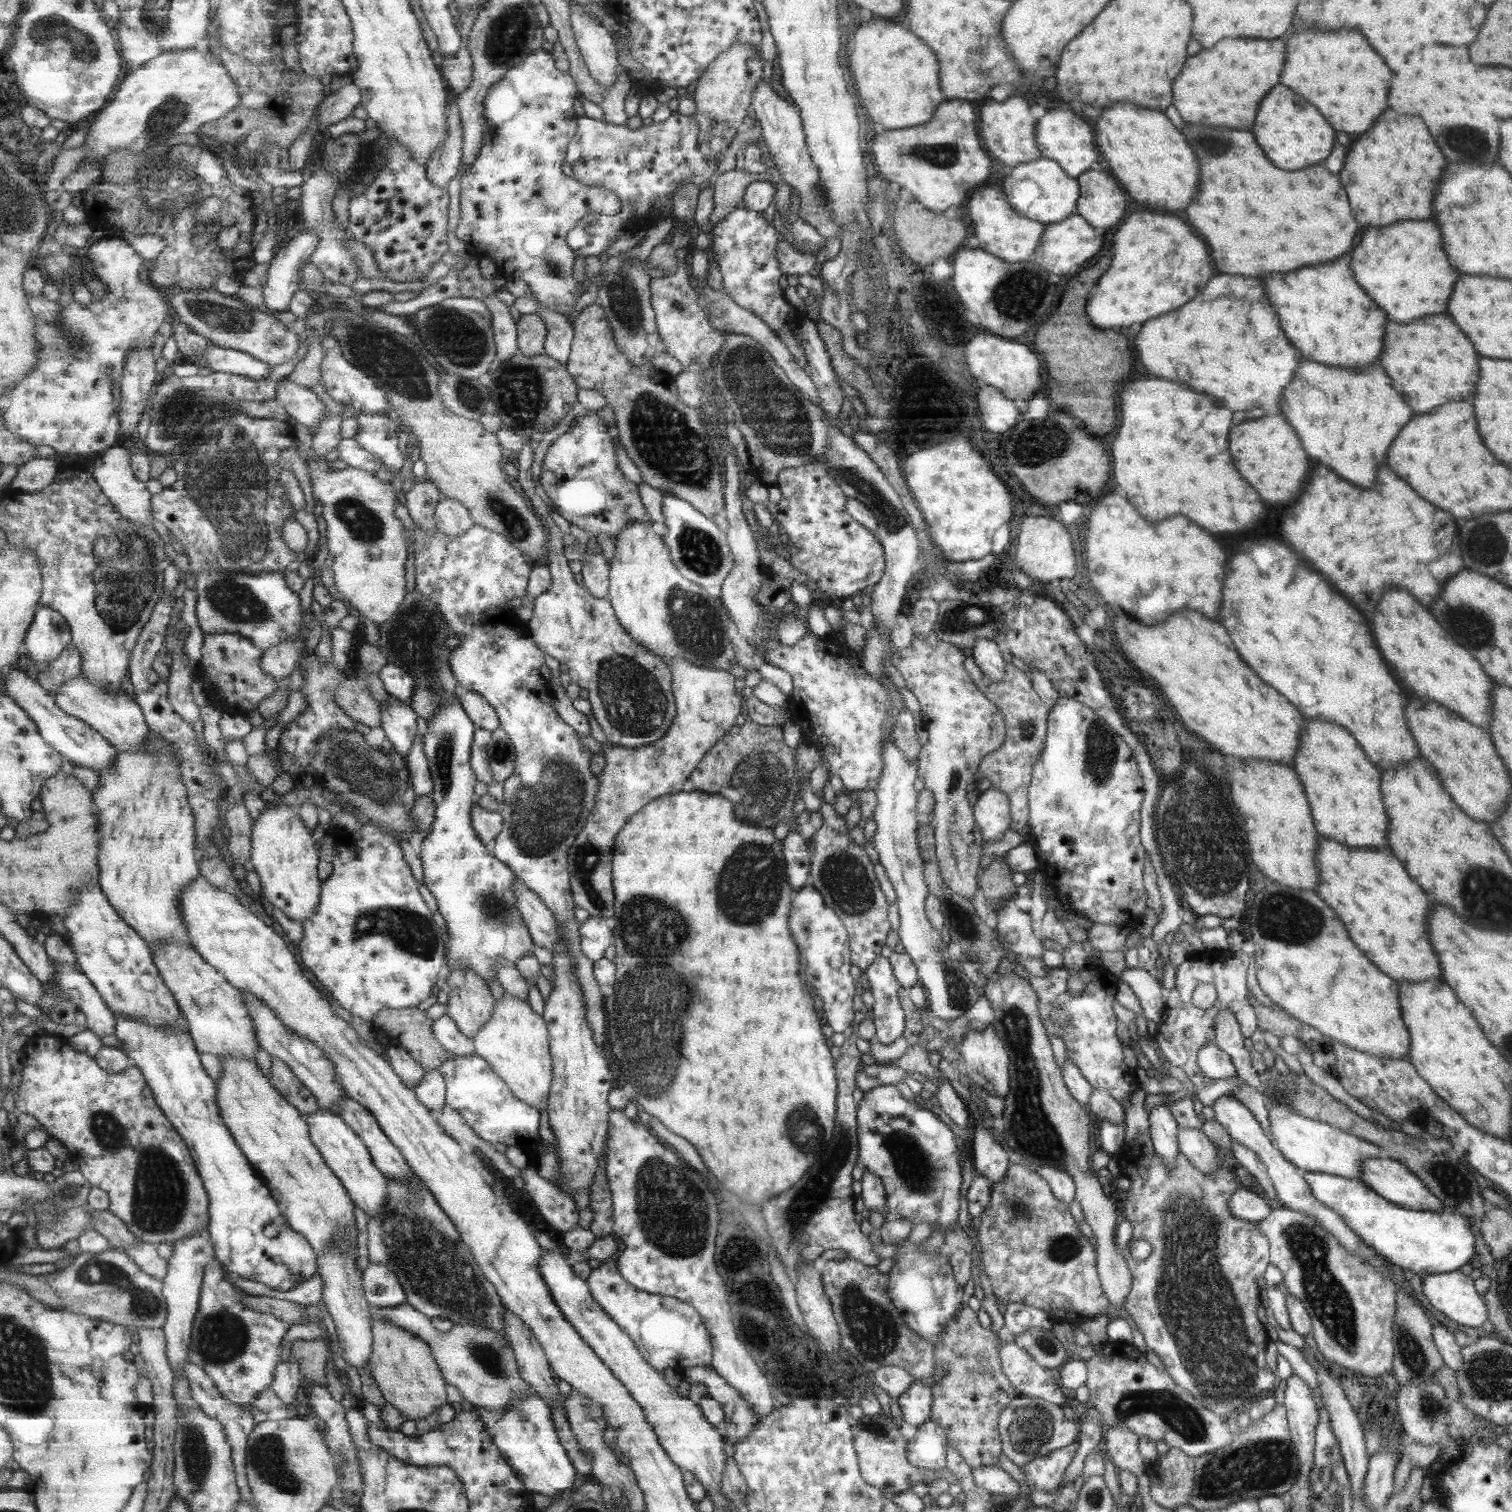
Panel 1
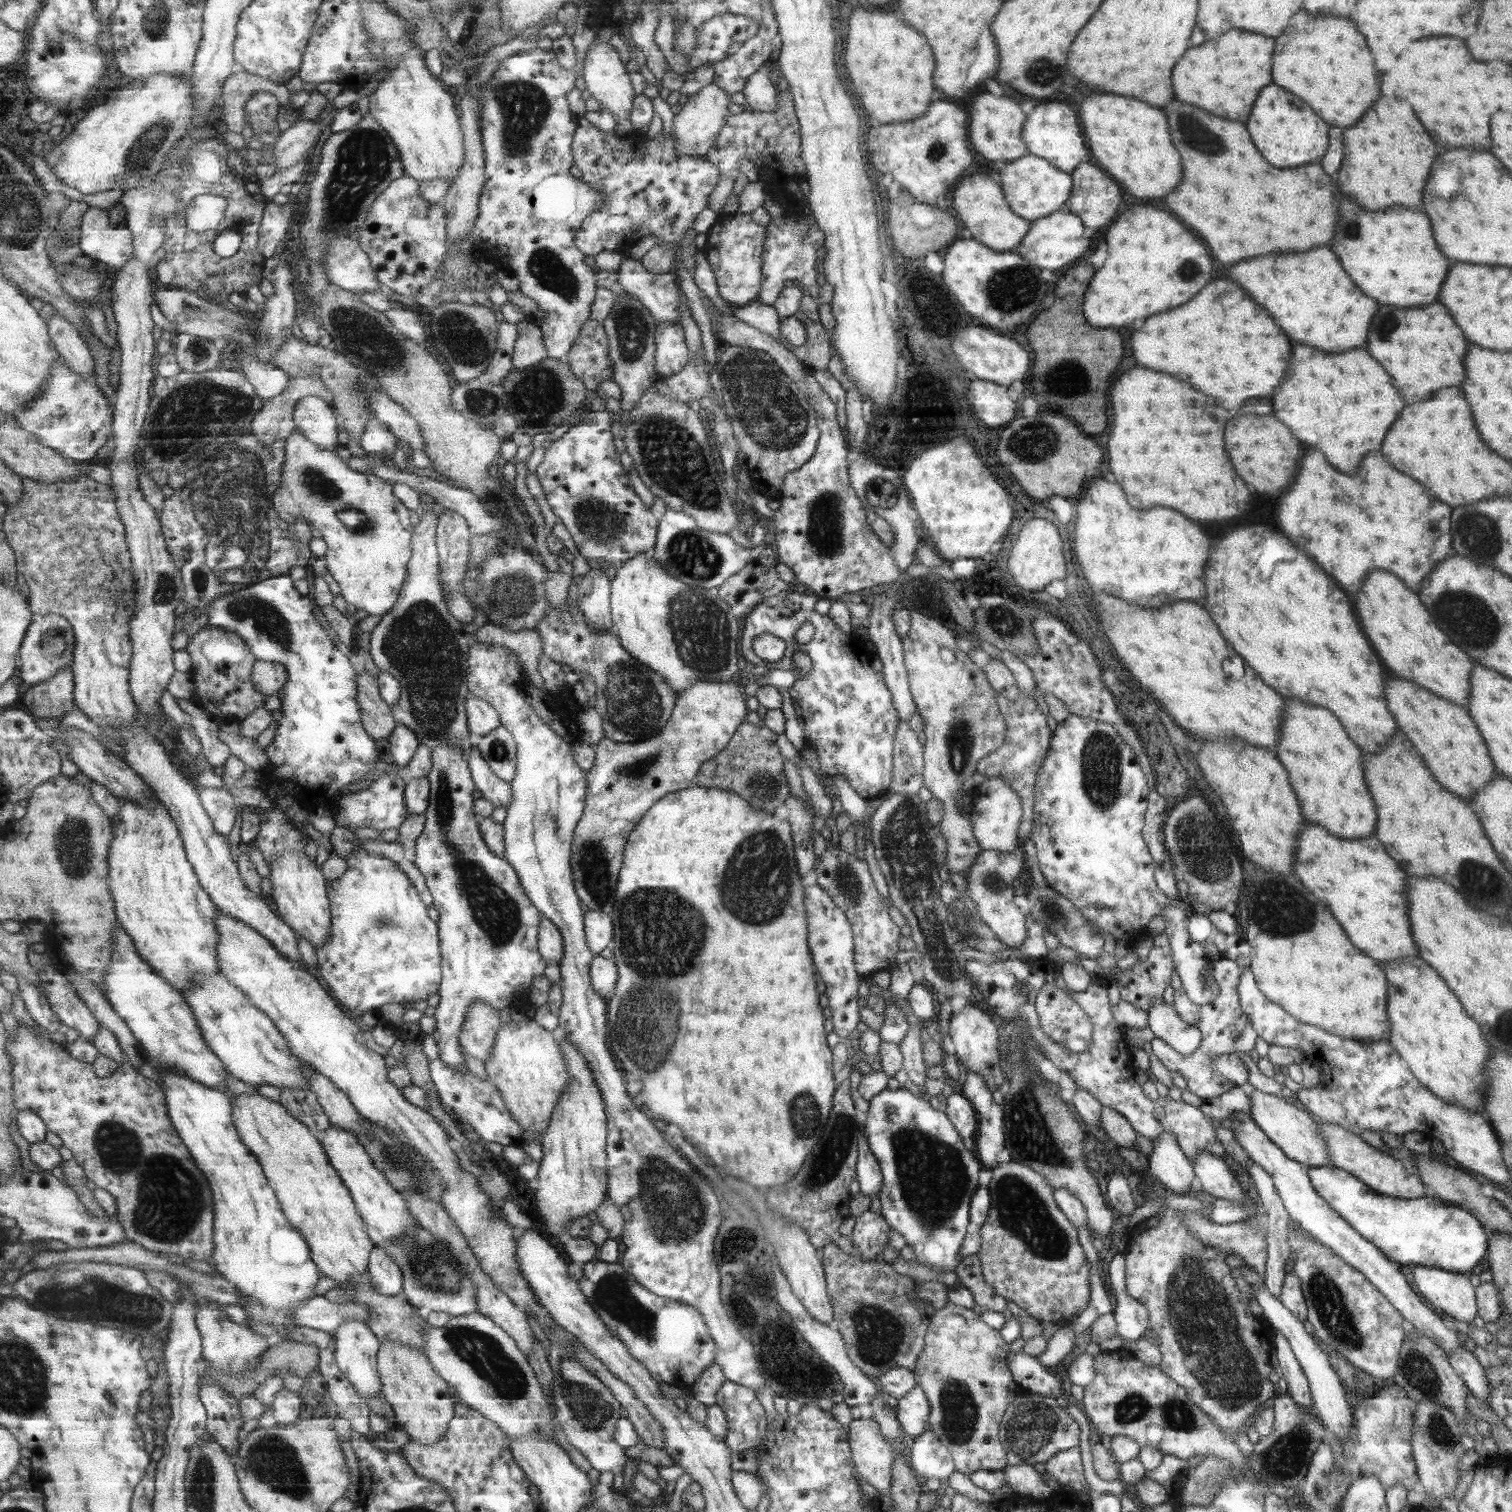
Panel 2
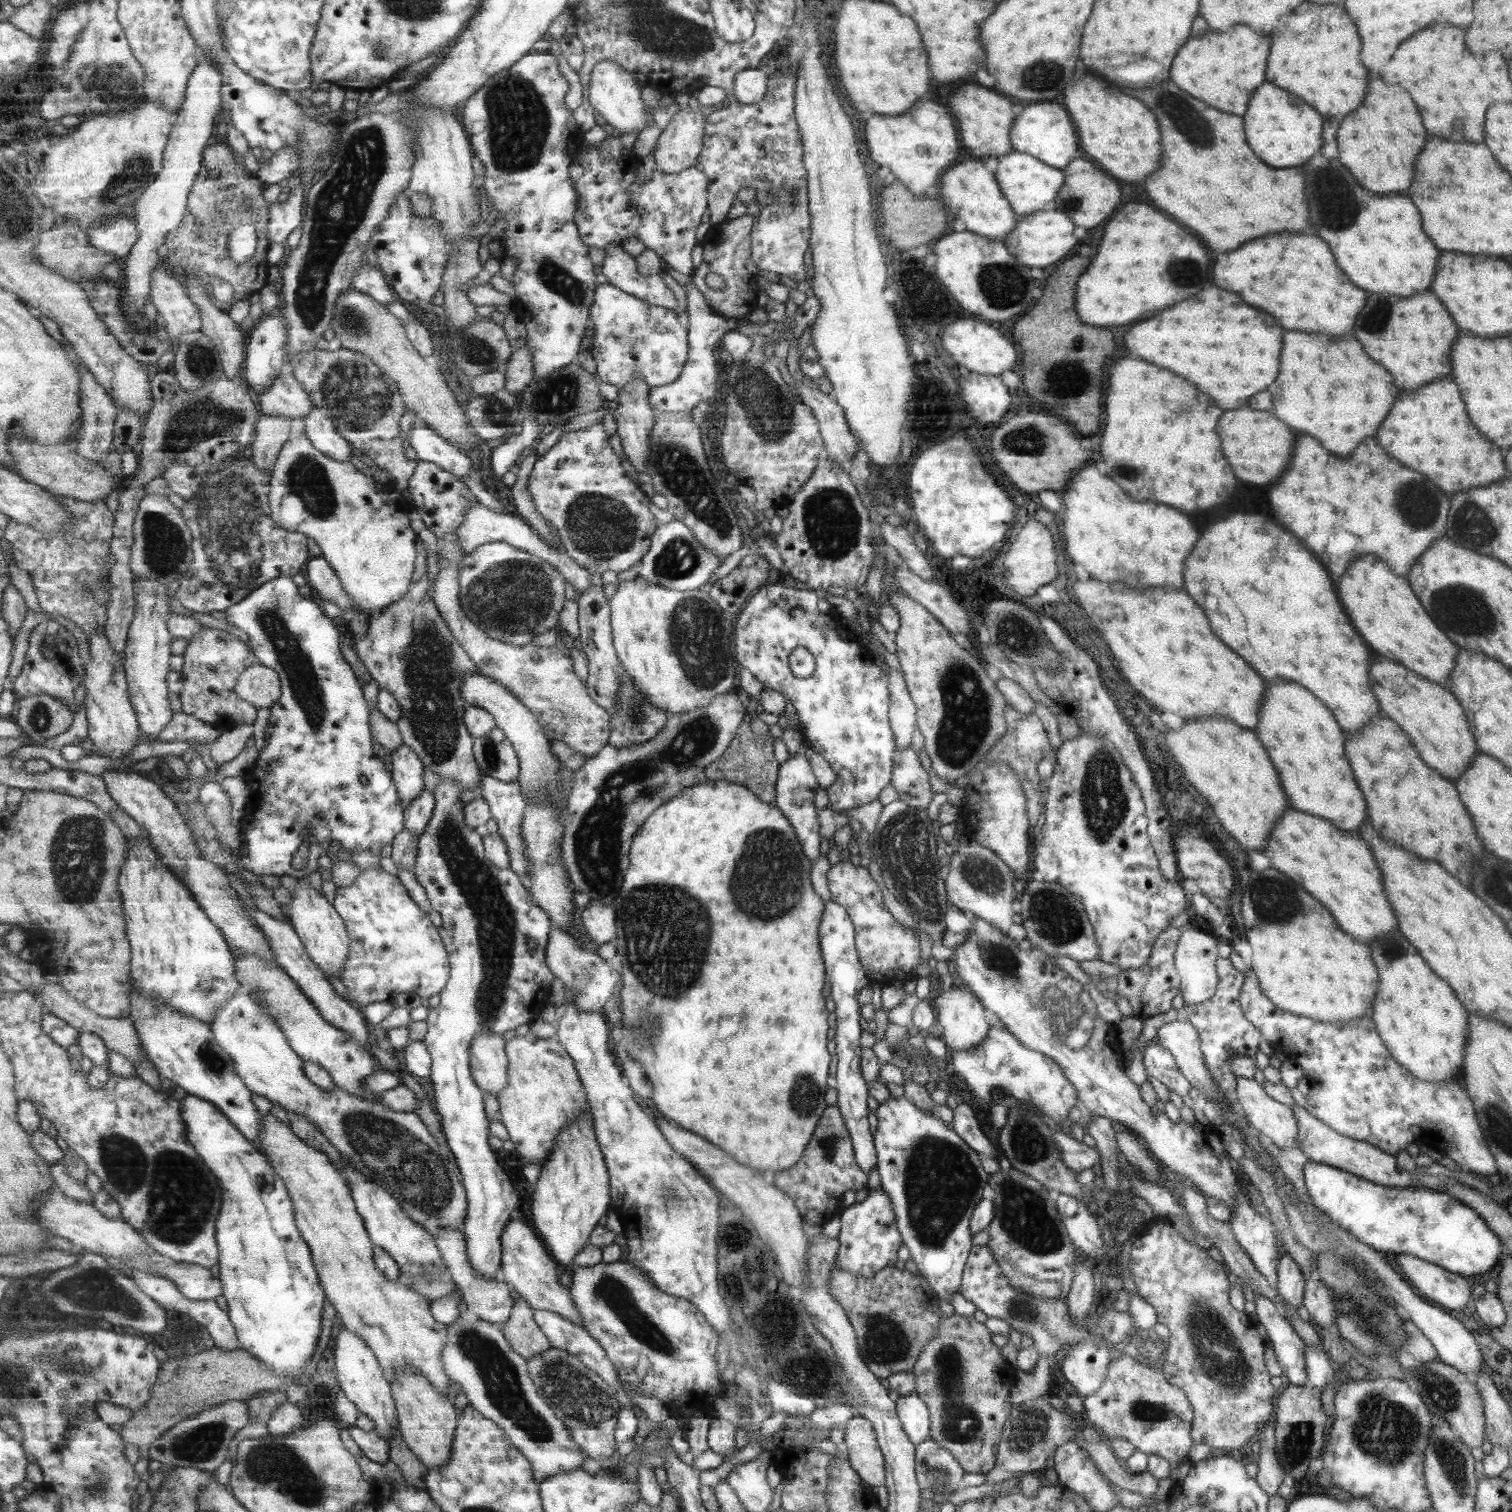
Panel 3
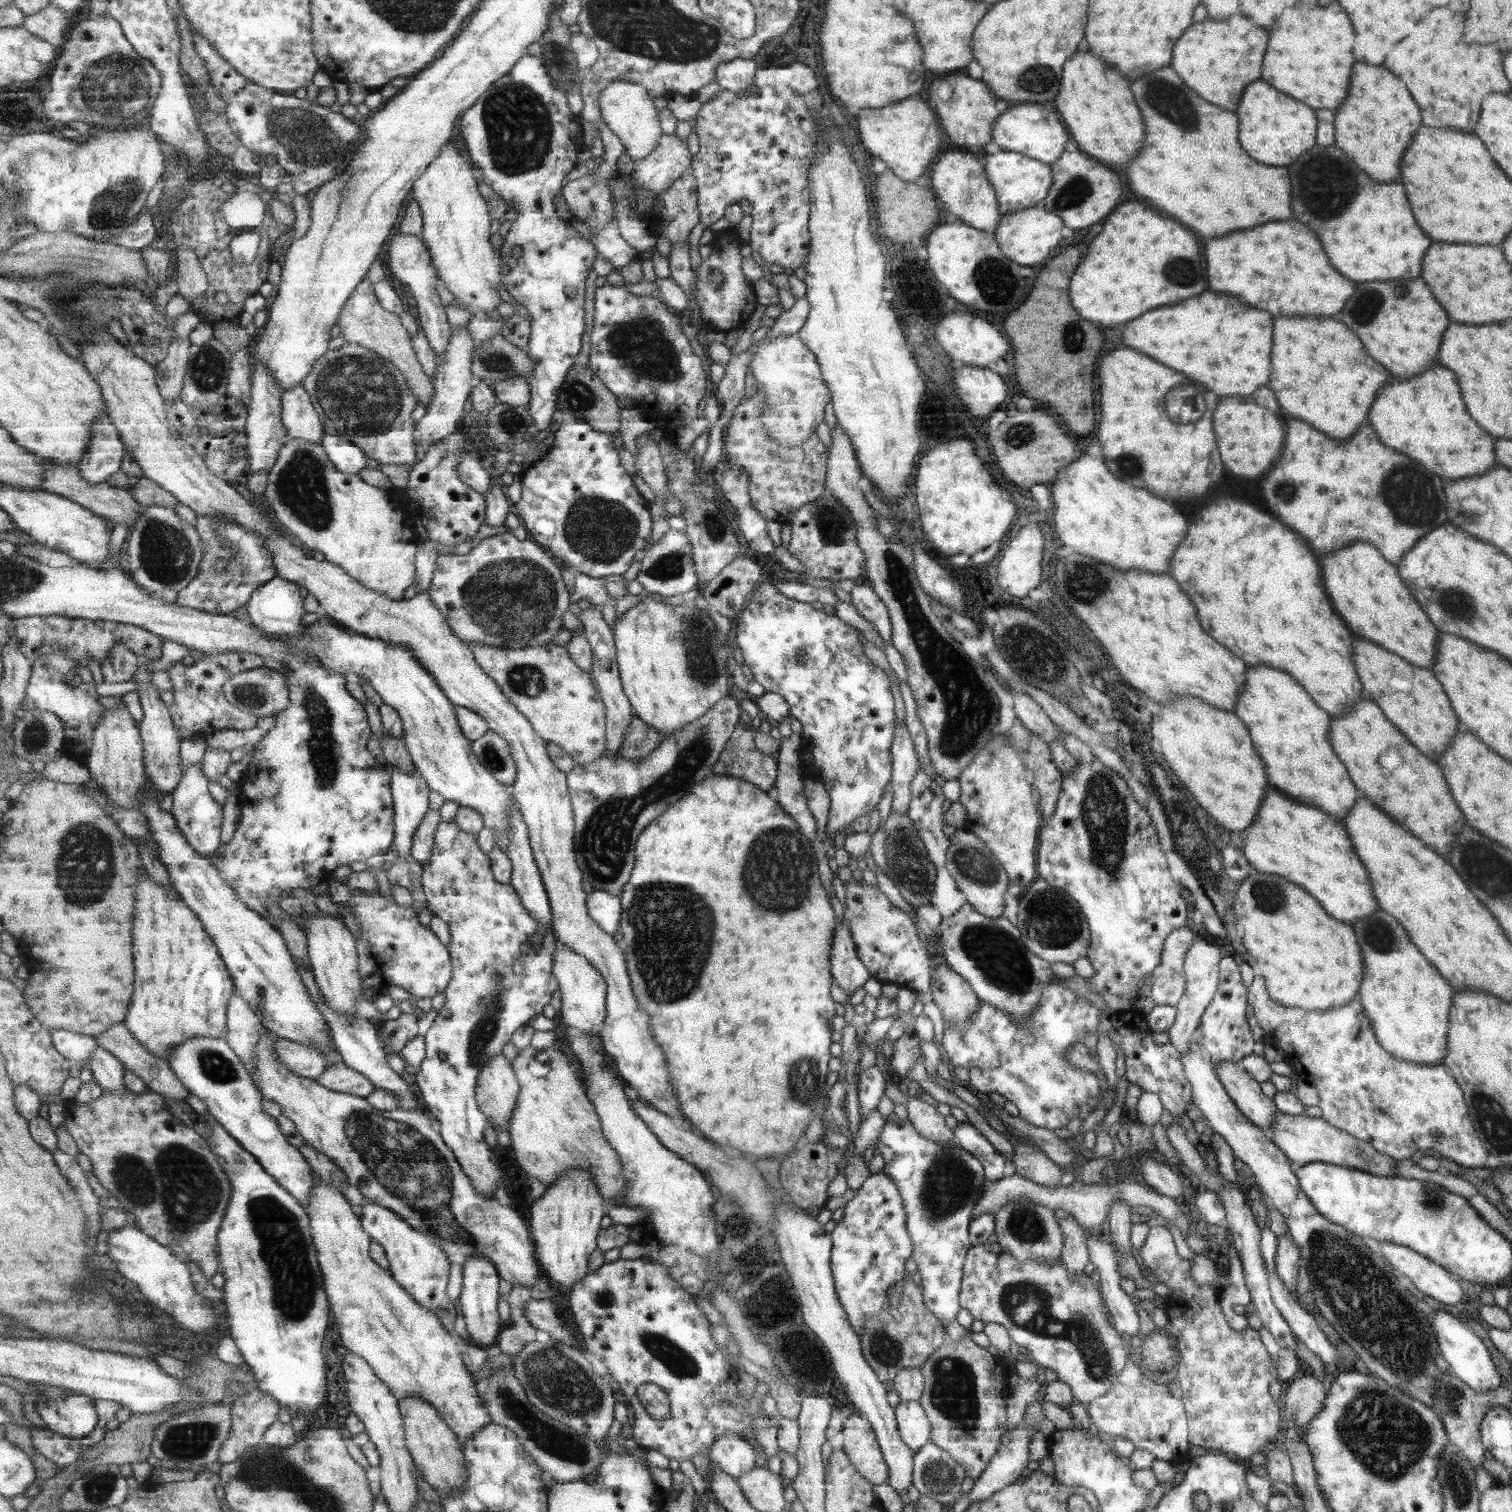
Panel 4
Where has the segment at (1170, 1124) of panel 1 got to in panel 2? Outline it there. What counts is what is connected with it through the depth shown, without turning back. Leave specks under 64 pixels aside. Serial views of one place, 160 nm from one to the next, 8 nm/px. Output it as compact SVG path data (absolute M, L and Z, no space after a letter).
M1163 1131L1154 1140L1148 1159L1147 1174L1155 1177L1170 1194L1190 1194L1196 1181L1193 1165L1181 1152L1175 1137Z

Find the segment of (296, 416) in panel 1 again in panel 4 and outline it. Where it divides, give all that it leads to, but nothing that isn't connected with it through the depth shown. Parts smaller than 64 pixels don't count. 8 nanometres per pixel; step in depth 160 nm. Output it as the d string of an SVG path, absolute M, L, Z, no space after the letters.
M326 432L321 444L340 472L360 475L361 470L369 464L365 452L341 436Z

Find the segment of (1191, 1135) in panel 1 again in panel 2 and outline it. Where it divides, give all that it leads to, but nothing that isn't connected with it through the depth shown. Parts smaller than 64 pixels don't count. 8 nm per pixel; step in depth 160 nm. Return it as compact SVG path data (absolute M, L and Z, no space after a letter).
M1202 1150L1196 1154L1194 1160L1191 1160L1191 1164L1194 1170L1195 1186L1209 1196L1233 1202L1246 1200L1241 1186L1218 1156L1213 1156L1210 1152Z

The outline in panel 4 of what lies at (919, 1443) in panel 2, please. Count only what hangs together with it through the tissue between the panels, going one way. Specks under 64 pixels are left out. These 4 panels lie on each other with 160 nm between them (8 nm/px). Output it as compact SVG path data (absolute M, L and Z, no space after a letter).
M931 1442L913 1453L912 1485L920 1495L951 1504L965 1495L960 1487L964 1478L963 1468Z

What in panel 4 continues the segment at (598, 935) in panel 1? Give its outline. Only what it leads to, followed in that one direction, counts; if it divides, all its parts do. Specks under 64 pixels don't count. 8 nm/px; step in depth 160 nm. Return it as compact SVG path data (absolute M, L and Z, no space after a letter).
M605 890L591 892L588 896L590 916L607 932L614 935L621 928L622 904L621 896L615 896Z

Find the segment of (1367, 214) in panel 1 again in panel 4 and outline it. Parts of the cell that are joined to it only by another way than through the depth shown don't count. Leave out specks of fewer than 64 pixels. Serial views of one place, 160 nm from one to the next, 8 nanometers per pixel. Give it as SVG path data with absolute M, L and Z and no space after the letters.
M1353 64L1353 76L1349 76L1349 96L1345 97L1345 104L1335 110L1335 144L1339 148L1345 148L1345 152L1353 156L1353 164L1365 168L1365 172L1369 172L1373 180L1393 182L1399 180L1399 158L1403 148L1409 144L1411 134L1421 126L1419 120L1419 108L1397 76L1383 67Z

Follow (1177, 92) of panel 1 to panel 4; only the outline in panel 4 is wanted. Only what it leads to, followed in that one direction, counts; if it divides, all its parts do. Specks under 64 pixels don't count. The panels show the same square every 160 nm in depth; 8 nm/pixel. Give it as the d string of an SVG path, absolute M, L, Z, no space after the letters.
M1241 14L1231 16L1227 22L1203 20L1185 28L1185 36L1177 38L1171 56L1173 64L1169 66L1177 68L1177 72L1181 72L1181 80L1185 80L1193 92L1201 92L1201 96L1205 96L1211 104L1221 104L1221 108L1235 110L1241 96L1239 90L1259 78L1265 44L1265 30Z

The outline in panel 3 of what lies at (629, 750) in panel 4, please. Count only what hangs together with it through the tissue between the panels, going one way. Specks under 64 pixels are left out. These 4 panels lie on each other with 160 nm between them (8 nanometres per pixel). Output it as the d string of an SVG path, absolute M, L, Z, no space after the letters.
M626 674L615 714L612 716L610 744L617 748L645 744L656 738L668 723L669 714L649 704Z

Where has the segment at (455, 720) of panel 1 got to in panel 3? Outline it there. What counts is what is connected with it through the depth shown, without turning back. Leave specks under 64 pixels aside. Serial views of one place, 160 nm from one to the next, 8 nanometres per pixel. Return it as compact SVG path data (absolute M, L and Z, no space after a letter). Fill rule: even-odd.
M443 778L435 790L436 809L427 830L419 837L418 859L412 873L423 889L427 891L432 908L440 913L443 924L440 934L444 940L452 975L448 986L440 992L442 1004L431 1008L428 1033L424 1043L432 1054L432 1073L428 1081L434 1106L440 1114L448 1146L464 1178L468 1192L468 1218L463 1231L467 1241L468 1257L472 1267L485 1278L500 1277L502 1264L502 1240L505 1225L513 1210L521 1202L509 1174L499 1164L489 1144L490 1124L487 1116L485 1093L472 1075L471 1058L473 1041L481 1033L495 1033L503 1036L509 1031L530 1025L537 1020L537 1010L549 1002L549 990L555 974L548 966L547 949L554 926L545 910L537 904L528 884L510 866L497 868L486 855L482 830L471 828L465 820L467 804L459 801L461 790L452 778ZM527 939L535 939L536 949L527 948Z

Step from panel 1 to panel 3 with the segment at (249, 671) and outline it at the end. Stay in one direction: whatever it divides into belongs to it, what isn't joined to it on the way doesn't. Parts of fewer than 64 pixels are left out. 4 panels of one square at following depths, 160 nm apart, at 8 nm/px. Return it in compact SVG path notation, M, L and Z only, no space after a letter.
M204 628L193 640L181 670L184 678L183 691L180 693L182 712L218 726L223 732L239 724L255 724L258 708L237 695L236 684L245 670L256 662L256 653L237 636L220 629Z

